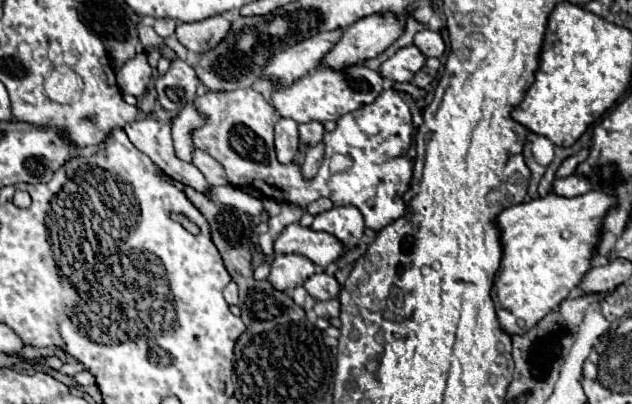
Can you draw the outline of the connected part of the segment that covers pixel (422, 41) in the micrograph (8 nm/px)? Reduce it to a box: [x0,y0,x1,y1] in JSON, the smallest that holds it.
[413,29,445,57]

